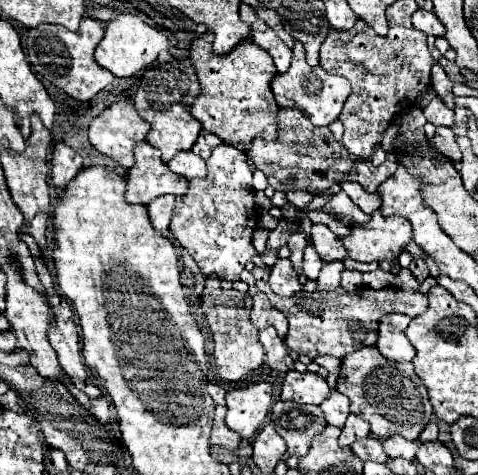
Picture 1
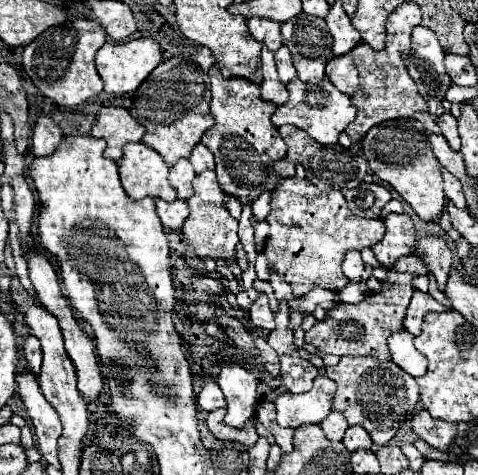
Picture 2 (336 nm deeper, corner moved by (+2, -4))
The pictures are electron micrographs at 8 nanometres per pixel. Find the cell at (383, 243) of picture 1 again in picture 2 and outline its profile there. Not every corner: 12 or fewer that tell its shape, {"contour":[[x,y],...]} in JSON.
{"contour":[[408,214],[384,218],[386,234],[372,246],[382,266],[416,250]]}

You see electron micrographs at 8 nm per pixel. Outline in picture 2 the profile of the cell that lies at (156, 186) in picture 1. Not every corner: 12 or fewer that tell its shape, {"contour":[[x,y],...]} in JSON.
{"contour":[[130,142],[118,162],[130,198],[176,200],[158,152]]}

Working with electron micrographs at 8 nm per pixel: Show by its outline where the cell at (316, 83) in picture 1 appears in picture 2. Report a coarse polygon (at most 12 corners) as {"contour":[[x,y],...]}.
{"contour":[[294,78],[272,124],[336,144],[356,116],[340,90],[310,92]]}

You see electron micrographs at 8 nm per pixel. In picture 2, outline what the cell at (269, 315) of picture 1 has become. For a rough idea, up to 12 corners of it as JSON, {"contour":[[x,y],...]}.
{"contour":[[260,294],[250,306],[254,326],[276,328],[274,314],[268,306],[266,294]]}

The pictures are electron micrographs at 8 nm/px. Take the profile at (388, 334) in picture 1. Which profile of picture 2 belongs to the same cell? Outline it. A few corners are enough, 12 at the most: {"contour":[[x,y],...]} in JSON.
{"contour":[[396,332],[388,338],[392,362],[410,376],[426,374],[426,358],[414,336]]}

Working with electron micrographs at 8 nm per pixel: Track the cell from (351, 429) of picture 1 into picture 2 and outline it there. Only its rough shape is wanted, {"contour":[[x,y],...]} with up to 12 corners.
{"contour":[[350,426],[344,436],[348,452],[372,450],[374,442],[368,432]]}

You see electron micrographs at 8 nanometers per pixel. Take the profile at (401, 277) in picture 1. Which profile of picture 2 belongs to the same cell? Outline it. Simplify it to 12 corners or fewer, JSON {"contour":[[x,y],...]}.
{"contour":[[416,290],[404,316],[404,330],[418,336],[428,312],[446,312],[430,294]]}

